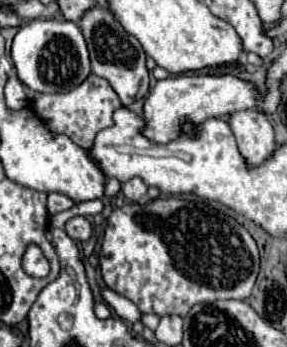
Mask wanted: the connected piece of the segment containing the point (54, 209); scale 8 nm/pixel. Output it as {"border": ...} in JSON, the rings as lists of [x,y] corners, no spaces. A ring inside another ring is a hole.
{"border":[[[48,193],[48,213],[50,215],[66,211],[66,209],[70,209],[74,205],[76,203],[68,195],[64,195],[64,193]]]}

